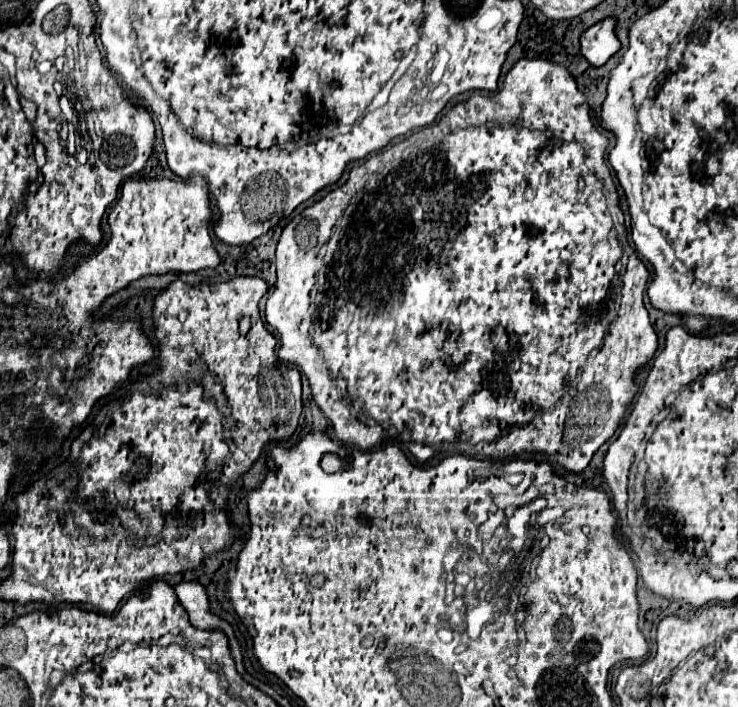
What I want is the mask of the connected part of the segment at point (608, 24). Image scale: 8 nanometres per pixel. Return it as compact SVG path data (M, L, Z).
M606 18L590 26L580 38L580 54L594 68L604 66L612 54L618 52L620 42L614 32L614 18Z

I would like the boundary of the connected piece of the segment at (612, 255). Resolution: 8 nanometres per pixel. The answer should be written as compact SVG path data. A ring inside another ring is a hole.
M522 58L507 73L504 88L498 94L492 94L490 98L478 96L470 100L468 106L474 110L474 126L454 130L454 122L460 120L444 118L434 126L414 132L392 148L372 154L362 166L352 168L344 186L326 194L320 202L306 208L284 226L276 248L278 280L272 296L266 300L264 318L280 336L280 360L286 364L296 364L306 374L314 402L332 420L336 438L350 448L370 450L384 442L404 444L410 436L408 442L414 444L414 458L420 462L438 458L438 452L442 450L454 450L468 456L488 456L492 460L530 452L550 456L566 470L580 472L588 466L594 452L614 434L618 424L624 420L626 410L636 394L636 386L632 384L634 374L648 364L658 348L656 332L642 302L648 284L648 270L636 256L636 252L628 246L626 234L616 234L614 230L604 196L604 190L606 194L618 194L612 176L608 174L608 178L604 178L604 184L596 176L596 170L608 170L604 166L608 136L592 122L590 106L584 94L576 88L572 74L564 66L548 60ZM472 176L478 176L478 180L484 182L482 194L470 194ZM618 238L624 242L624 250L628 256L622 276L618 276L616 268L622 256L622 246L618 244ZM396 244L410 246L410 252L398 252ZM616 292L616 300L610 302L608 333L602 342L602 314L606 312L608 298L612 298Z

